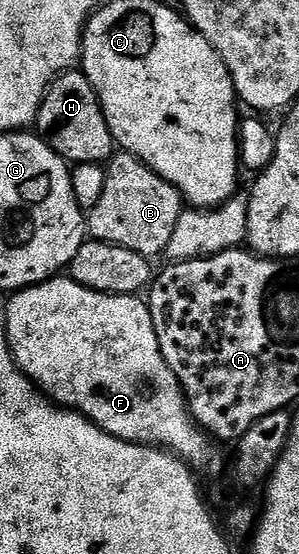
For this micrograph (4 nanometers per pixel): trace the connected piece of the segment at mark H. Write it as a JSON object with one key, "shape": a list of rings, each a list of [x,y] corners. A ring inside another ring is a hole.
{"shape":[[[71,71],[59,73],[44,95],[38,112],[36,129],[71,166],[80,164],[102,165],[109,162],[116,152],[114,136],[104,119],[104,111],[92,83],[88,83],[85,73]]]}

